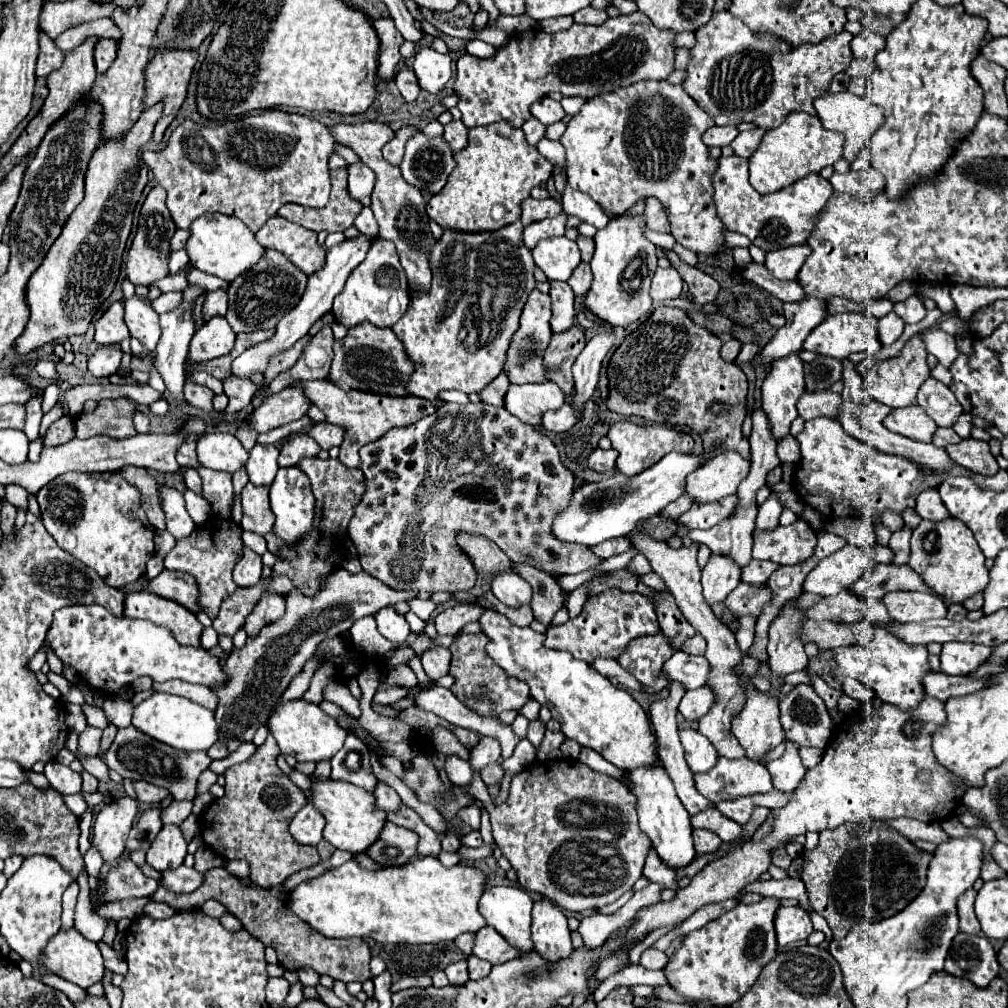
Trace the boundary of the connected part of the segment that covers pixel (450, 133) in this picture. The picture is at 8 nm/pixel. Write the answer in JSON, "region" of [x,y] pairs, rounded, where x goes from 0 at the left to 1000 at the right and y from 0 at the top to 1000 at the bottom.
{"region":[[[448,119],[440,125],[440,139],[444,141],[446,149],[458,149],[464,141],[464,127],[458,123],[458,119]]]}

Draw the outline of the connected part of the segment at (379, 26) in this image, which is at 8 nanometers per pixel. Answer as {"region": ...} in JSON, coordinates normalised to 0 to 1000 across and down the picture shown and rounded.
{"region":[[[375,18],[371,20],[371,28],[377,36],[377,58],[375,58],[375,77],[385,79],[391,75],[391,69],[397,62],[397,46],[401,38],[397,38],[397,32],[393,30],[393,24],[389,18]]]}

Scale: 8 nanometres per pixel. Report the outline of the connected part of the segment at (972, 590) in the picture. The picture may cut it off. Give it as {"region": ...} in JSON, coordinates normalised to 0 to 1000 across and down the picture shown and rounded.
{"region":[[[948,514],[938,518],[915,516],[905,528],[905,550],[901,560],[917,573],[917,577],[942,597],[954,599],[958,593],[974,587],[980,579],[980,565],[976,562],[974,546],[970,544],[966,530]]]}

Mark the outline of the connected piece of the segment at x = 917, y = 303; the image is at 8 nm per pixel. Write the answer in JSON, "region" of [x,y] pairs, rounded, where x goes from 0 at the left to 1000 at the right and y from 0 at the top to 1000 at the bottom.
{"region":[[[903,294],[903,296],[897,298],[897,300],[889,300],[887,310],[889,310],[899,321],[909,321],[909,319],[913,319],[913,317],[919,313],[921,308],[919,308],[917,300],[915,300],[911,294]]]}

